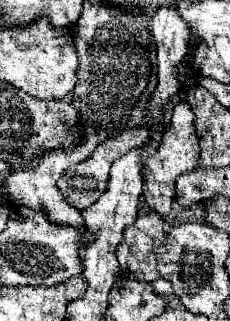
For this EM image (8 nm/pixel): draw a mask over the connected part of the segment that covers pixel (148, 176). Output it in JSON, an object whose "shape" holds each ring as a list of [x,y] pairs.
{"shape":[[[178,102],[174,108],[174,114],[172,114],[172,120],[170,120],[170,124],[162,136],[158,152],[144,162],[144,170],[142,170],[144,190],[146,190],[146,204],[150,208],[160,212],[162,216],[170,214],[172,198],[174,198],[174,180],[180,174],[196,168],[198,152],[200,152],[200,148],[198,148],[198,138],[194,132],[194,112],[184,102]]]}

